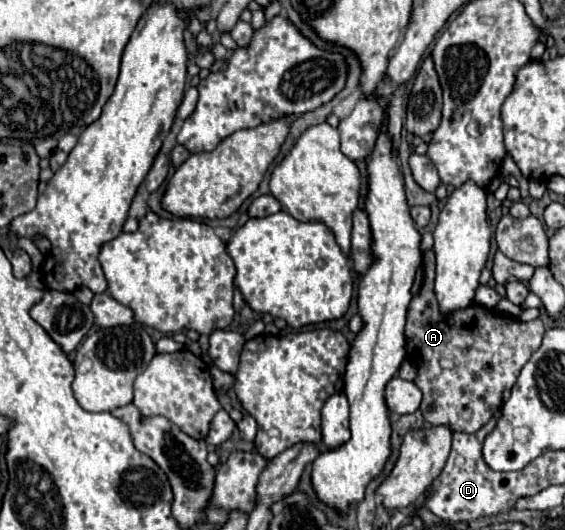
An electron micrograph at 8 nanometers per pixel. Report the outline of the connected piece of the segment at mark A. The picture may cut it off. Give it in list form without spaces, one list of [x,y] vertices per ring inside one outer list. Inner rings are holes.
[[[424,251],[422,259],[424,279],[420,293],[412,299],[406,321],[406,339],[408,339],[408,361],[418,369],[418,377],[414,379],[416,387],[422,391],[424,399],[420,411],[430,425],[448,425],[452,431],[476,433],[488,419],[494,415],[502,401],[502,391],[510,389],[518,379],[520,369],[526,365],[530,355],[540,347],[544,335],[542,319],[534,321],[518,321],[506,313],[496,309],[488,309],[484,305],[472,303],[466,309],[452,311],[448,315],[440,313],[438,301],[434,297],[434,251]]]

